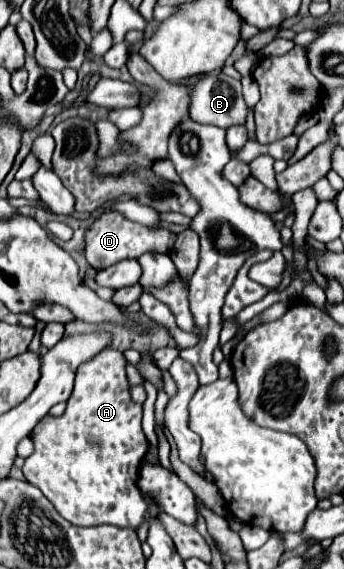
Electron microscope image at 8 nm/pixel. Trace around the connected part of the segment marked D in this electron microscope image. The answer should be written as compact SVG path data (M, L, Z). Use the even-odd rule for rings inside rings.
M110 212L102 214L86 232L86 260L94 270L102 270L116 262L138 258L144 252L168 252L174 248L174 240L176 236L168 230L152 230L148 226L126 220L116 212Z

